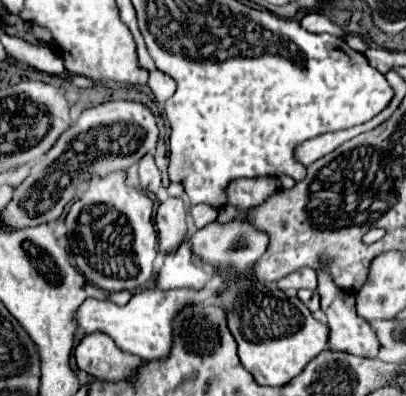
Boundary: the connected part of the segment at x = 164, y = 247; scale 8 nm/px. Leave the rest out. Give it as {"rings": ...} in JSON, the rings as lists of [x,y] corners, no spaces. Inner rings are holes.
{"rings":[[[166,198],[156,208],[156,230],[162,252],[178,248],[186,238],[186,206],[182,198]]]}

